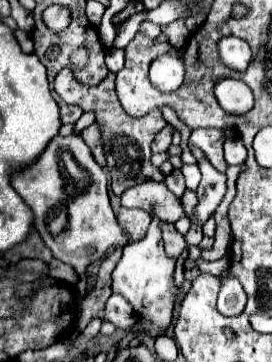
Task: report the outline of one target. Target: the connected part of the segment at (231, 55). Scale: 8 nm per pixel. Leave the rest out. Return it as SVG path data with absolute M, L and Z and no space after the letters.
M225 36L225 38L221 38L221 40L217 42L217 50L219 50L221 62L223 62L227 68L233 68L233 70L243 72L243 70L249 66L251 50L249 50L249 44L243 42L241 38Z

